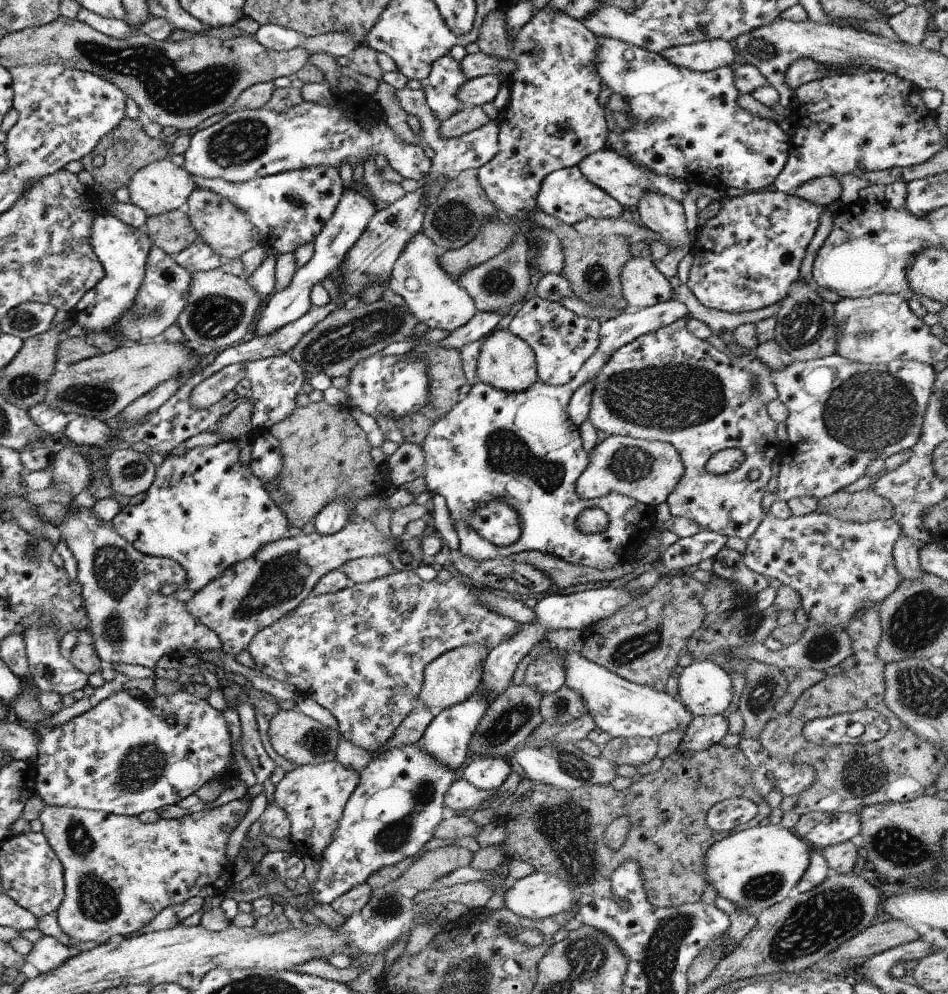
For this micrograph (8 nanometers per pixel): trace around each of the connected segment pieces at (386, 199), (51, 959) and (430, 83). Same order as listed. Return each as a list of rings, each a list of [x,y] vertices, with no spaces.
[[[373,157],[367,158],[363,163],[361,182],[367,187],[370,198],[377,200],[377,203],[389,205],[405,194],[399,183],[385,181],[381,178],[380,172],[376,170]]]
[[[43,935],[42,938],[32,944],[31,951],[24,956],[24,960],[33,965],[33,968],[41,975],[52,972],[71,956],[67,947],[52,937]]]
[[[448,55],[432,63],[429,75],[423,82],[424,100],[437,121],[445,121],[463,108],[456,97],[467,80],[460,70],[460,62],[452,60]]]

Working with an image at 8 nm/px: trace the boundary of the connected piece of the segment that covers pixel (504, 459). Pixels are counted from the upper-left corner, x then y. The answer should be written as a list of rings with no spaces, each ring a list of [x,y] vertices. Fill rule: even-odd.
[[[675,299],[641,309],[635,314],[620,313],[613,319],[602,321],[598,329],[598,344],[595,352],[584,362],[579,371],[565,385],[552,386],[537,380],[530,388],[519,393],[505,393],[491,386],[476,383],[446,414],[443,414],[427,430],[420,448],[424,453],[423,482],[426,491],[440,495],[446,510],[453,520],[459,542],[458,554],[485,561],[506,558],[524,551],[538,551],[557,556],[573,565],[584,565],[599,570],[612,568],[616,563],[631,562],[636,551],[643,546],[651,534],[655,523],[653,507],[637,503],[631,498],[618,493],[595,499],[579,499],[574,492],[574,481],[588,466],[588,453],[583,451],[577,427],[567,417],[566,407],[575,390],[583,384],[593,381],[601,368],[607,363],[614,351],[631,343],[643,334],[668,326],[673,321],[689,316],[686,307]],[[501,499],[508,503],[518,515],[521,533],[518,540],[507,547],[497,547],[487,543],[477,533],[466,526],[466,519],[477,511],[477,505],[489,500]],[[599,508],[605,515],[607,525],[597,533],[583,533],[576,524],[579,514],[584,509]]]

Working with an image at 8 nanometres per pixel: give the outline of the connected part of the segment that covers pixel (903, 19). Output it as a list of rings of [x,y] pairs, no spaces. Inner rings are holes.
[[[924,4],[907,6],[902,12],[890,16],[888,26],[903,43],[918,46],[927,36],[926,30],[929,14]]]

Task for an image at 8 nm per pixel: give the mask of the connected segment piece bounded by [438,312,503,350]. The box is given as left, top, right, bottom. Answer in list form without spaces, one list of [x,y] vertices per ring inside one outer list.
[[[500,313],[476,314],[464,326],[457,328],[438,343],[444,348],[461,349],[464,345],[480,341],[497,328],[497,323],[503,315]]]

